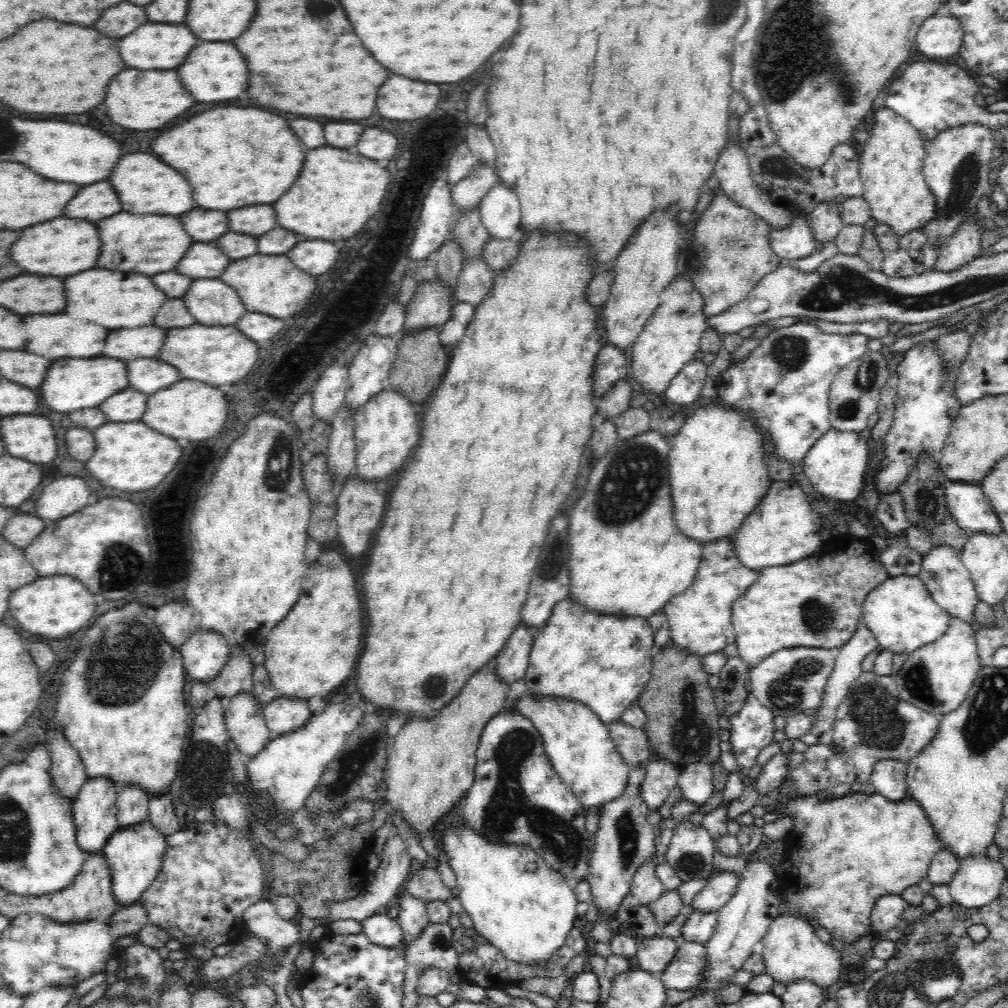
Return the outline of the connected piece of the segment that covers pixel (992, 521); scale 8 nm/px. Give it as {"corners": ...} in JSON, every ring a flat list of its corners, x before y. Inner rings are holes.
{"corners":[[950,481,946,486,945,500,951,516,965,531,986,531,990,534,1003,531,980,484]]}

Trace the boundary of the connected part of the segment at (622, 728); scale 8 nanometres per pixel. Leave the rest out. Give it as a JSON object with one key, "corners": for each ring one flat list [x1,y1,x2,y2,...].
{"corners":[[621,719,609,722,607,727,617,752,630,768,650,758,649,740,644,728,634,728]]}

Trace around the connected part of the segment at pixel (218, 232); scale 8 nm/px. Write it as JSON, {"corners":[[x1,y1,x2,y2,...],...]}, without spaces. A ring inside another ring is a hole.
{"corners":[[188,210,178,216,192,242,212,242,226,232,226,214,216,210]]}

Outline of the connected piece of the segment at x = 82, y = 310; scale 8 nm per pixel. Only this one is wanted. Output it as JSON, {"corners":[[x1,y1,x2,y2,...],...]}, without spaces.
{"corners":[[92,268,86,272,74,274,70,278,64,278,62,286,66,296,66,310,74,310,74,314,82,314,86,322,94,322,108,330,150,326,152,316,158,312,160,304,166,300,164,294,160,294,152,286,150,278,142,274,134,274,134,272,122,274,122,272]]}

